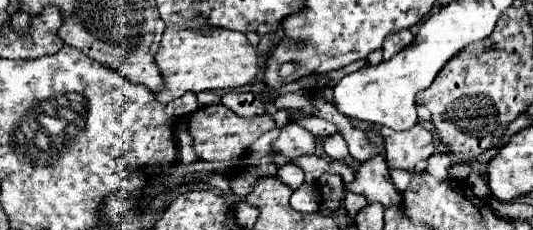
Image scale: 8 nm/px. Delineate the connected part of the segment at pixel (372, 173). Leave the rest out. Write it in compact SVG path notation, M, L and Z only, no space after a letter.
M377 130L365 132L369 144L379 148L379 154L371 156L369 160L361 162L355 174L355 180L347 184L351 192L363 194L369 202L379 202L379 204L401 204L403 196L395 188L389 168L385 164L385 140L381 140L381 134Z

